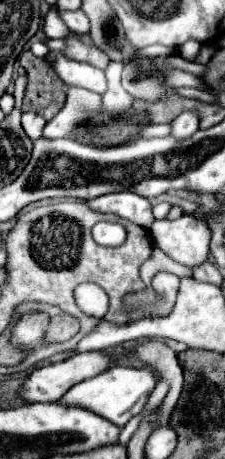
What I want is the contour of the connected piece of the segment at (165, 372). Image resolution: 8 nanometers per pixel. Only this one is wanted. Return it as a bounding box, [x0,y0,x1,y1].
[135,340,183,426]

